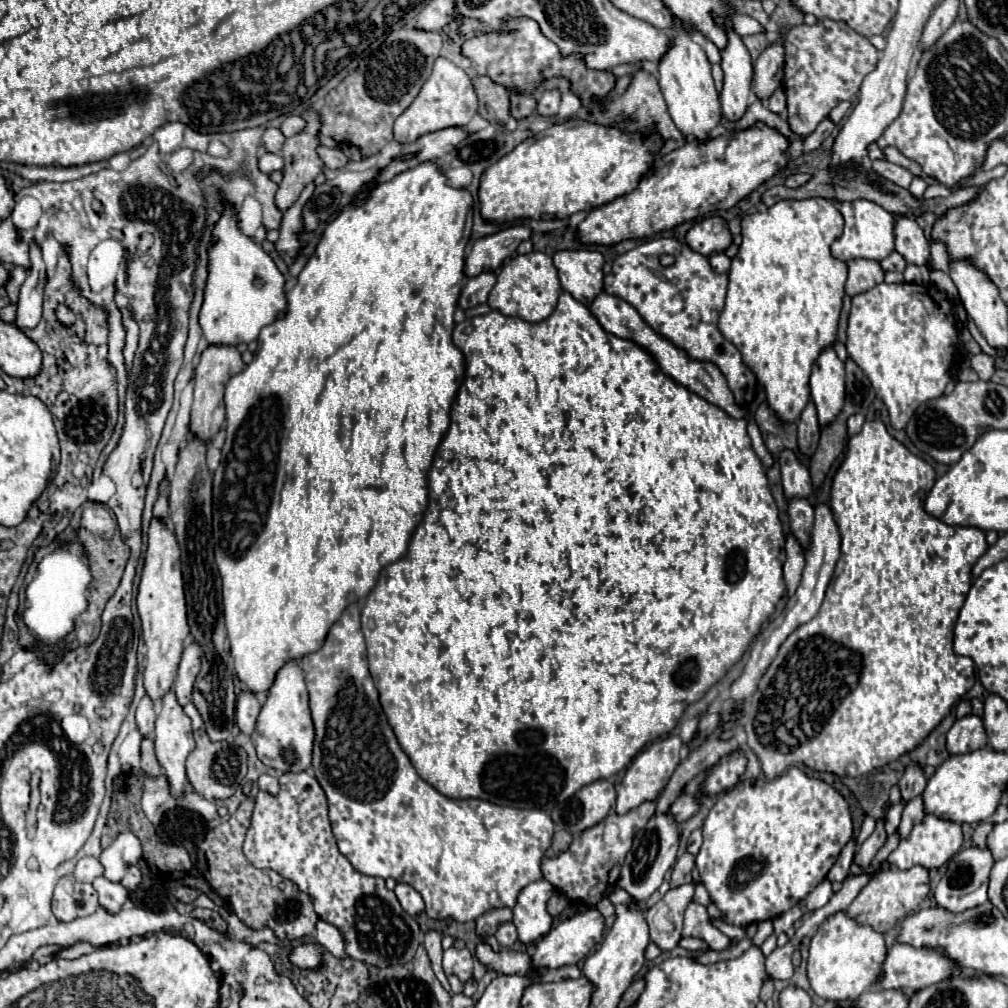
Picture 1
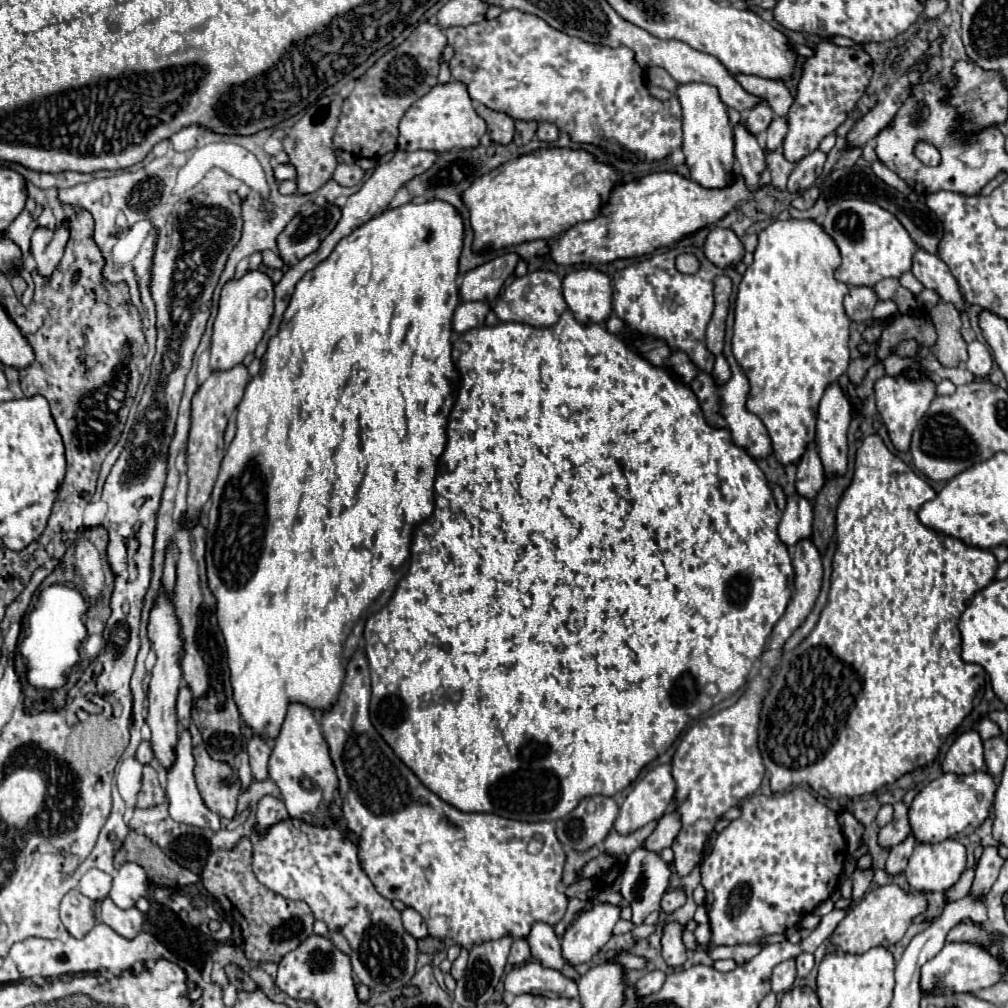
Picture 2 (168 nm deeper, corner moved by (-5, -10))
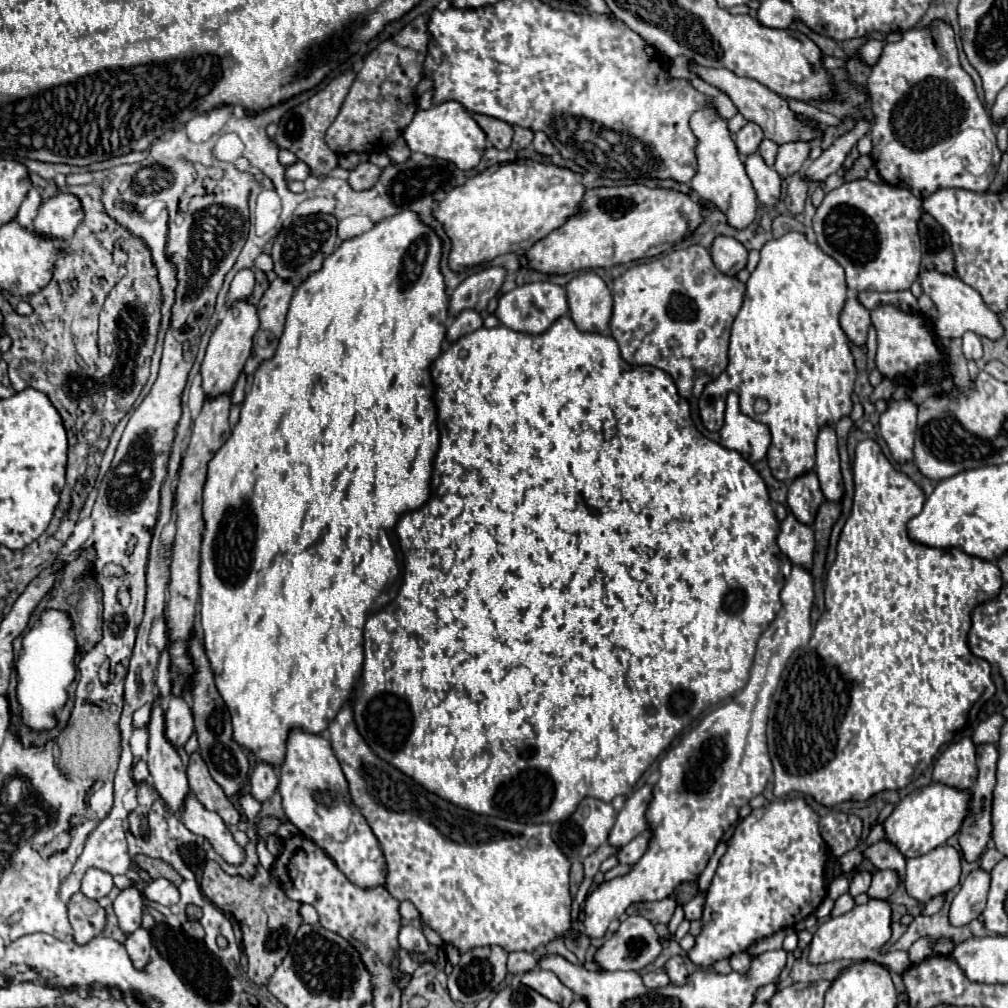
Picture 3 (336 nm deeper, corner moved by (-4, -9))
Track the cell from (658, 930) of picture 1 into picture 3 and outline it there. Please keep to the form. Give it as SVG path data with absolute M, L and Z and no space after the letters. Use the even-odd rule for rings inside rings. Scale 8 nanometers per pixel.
M672 957L668 963L666 963L666 973L670 977L670 981L674 985L684 985L688 983L688 971L684 969L684 961L682 957Z

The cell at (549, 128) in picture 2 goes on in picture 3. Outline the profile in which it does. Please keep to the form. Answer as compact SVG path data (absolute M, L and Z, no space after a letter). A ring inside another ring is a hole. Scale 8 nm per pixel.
M536 133L532 145L534 145L536 153L540 153L540 155L544 155L544 157L552 157L552 155L556 153L554 145L550 145L550 139L548 139L544 133Z

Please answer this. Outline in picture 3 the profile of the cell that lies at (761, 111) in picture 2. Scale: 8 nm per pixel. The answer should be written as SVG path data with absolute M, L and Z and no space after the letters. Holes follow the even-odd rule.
M748 123L746 127L742 127L738 131L738 135L734 135L734 143L736 143L736 149L740 155L748 157L752 153L756 153L760 141L762 141L762 129L756 125L756 123Z

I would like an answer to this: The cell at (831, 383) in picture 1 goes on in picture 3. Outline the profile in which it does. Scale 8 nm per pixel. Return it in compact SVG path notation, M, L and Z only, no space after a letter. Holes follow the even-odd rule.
M822 427L816 441L816 477L820 481L822 493L826 501L842 499L842 473L840 473L840 457L836 445L834 427Z

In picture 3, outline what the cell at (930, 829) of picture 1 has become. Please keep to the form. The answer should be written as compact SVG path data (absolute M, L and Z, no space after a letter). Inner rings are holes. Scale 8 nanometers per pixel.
M940 845L934 851L908 859L904 887L906 893L920 905L932 897L948 893L960 879L960 855L948 845Z

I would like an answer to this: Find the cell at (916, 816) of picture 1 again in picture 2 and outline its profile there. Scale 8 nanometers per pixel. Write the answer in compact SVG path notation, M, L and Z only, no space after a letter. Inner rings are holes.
M909 834L901 844L893 846L891 852L889 852L889 858L887 858L885 872L887 874L901 874L907 868L907 858L911 856L913 846L915 846L915 836L913 834Z

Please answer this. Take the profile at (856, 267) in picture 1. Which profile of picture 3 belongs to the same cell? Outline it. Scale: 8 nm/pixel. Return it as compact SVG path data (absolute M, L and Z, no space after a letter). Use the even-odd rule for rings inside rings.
M848 299L840 315L840 327L850 343L864 345L870 329L870 311L858 305L858 299Z

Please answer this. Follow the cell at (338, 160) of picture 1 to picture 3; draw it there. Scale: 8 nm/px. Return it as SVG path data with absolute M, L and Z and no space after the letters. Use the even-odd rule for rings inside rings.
M366 161L362 165L358 165L358 169L354 169L354 173L348 175L348 183L354 191L366 191L366 189L372 189L374 183L380 179L382 175L382 169L376 167L374 163Z

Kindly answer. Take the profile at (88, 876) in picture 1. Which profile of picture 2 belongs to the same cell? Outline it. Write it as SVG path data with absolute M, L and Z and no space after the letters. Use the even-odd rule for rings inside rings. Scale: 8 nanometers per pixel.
M91 868L87 874L83 874L81 882L79 882L79 892L85 894L91 900L101 900L109 894L111 888L111 876Z

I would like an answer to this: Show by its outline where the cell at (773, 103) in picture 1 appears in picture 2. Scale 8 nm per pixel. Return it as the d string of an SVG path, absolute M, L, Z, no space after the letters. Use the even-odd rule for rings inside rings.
M783 116L773 118L767 128L767 150L779 150L783 146L785 134L787 134L787 118Z

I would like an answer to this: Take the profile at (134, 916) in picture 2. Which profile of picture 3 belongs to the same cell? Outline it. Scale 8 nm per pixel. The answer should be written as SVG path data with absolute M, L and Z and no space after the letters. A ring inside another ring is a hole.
M136 929L124 943L134 967L138 971L144 971L144 967L150 963L150 955L152 955L152 939L150 933L146 929Z

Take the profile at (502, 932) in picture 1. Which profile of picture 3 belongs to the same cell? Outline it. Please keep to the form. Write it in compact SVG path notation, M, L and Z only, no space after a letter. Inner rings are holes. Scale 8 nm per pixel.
M514 951L508 955L508 971L514 975L524 975L524 973L532 971L536 965L538 965L538 961L534 959L532 953Z

